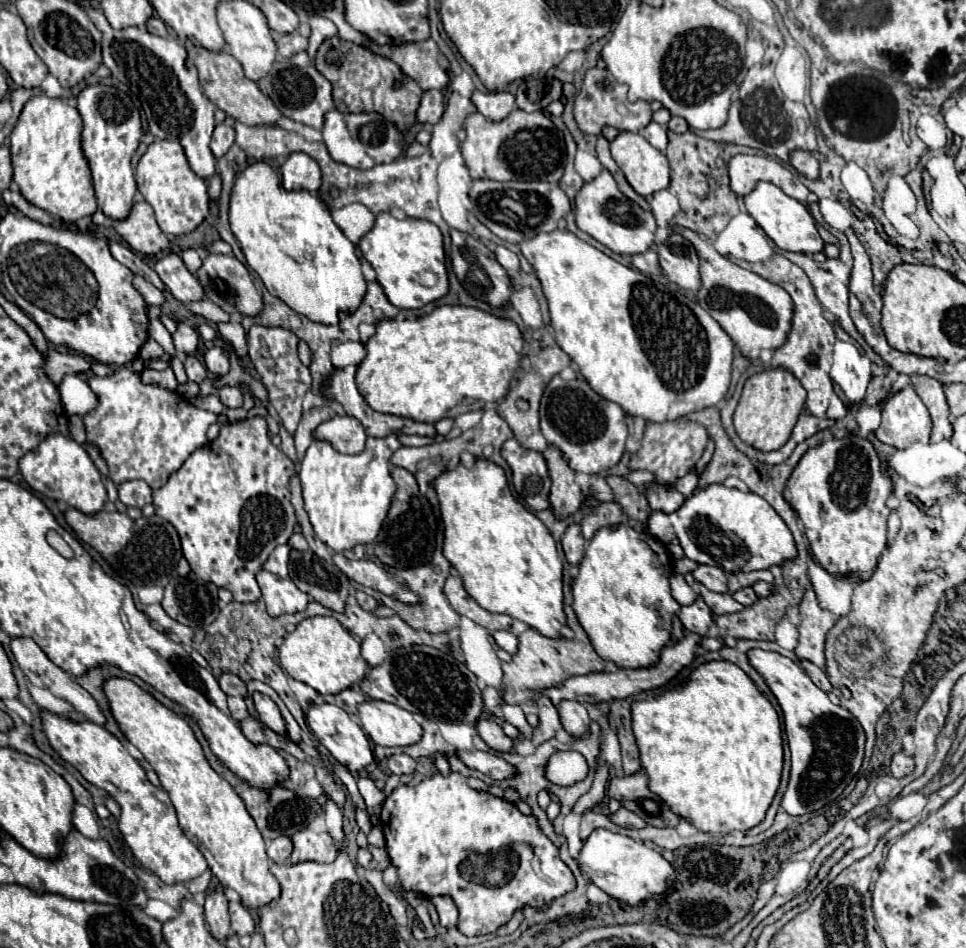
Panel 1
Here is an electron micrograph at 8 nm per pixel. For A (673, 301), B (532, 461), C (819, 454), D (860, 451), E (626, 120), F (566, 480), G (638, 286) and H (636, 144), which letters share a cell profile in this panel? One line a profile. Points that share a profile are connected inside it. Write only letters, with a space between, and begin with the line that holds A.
A G
B
C D
E
F
H

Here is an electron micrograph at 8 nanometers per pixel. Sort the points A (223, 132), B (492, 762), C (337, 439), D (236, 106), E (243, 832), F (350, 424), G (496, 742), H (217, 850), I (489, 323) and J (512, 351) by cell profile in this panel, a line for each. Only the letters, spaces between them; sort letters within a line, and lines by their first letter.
A
B
C F
D
E H
G
I J

